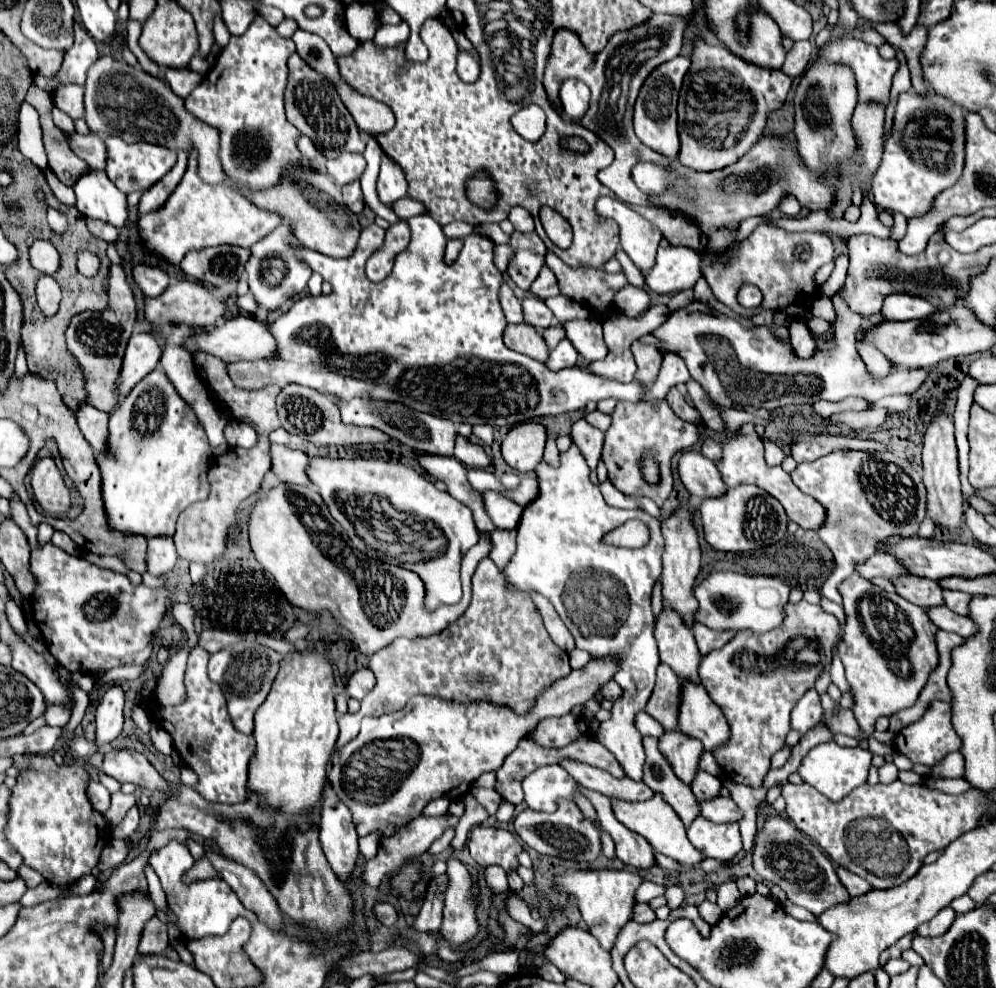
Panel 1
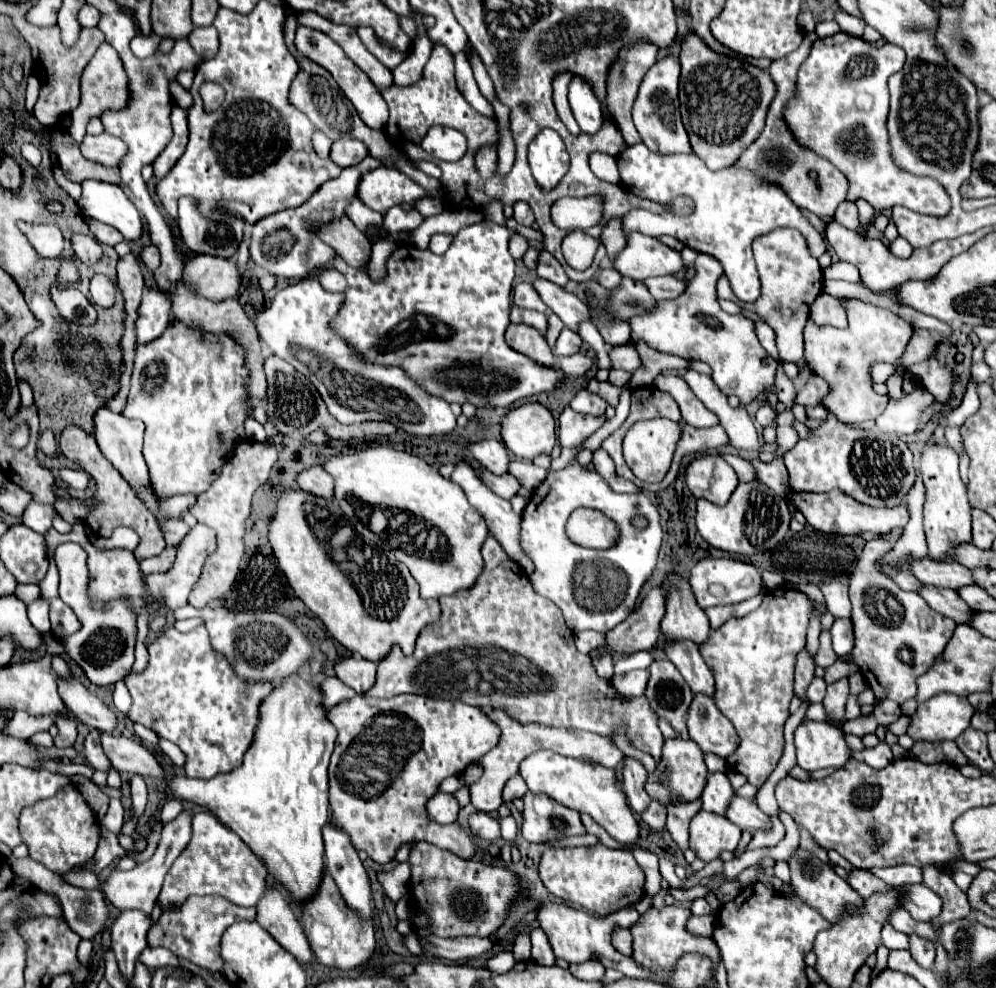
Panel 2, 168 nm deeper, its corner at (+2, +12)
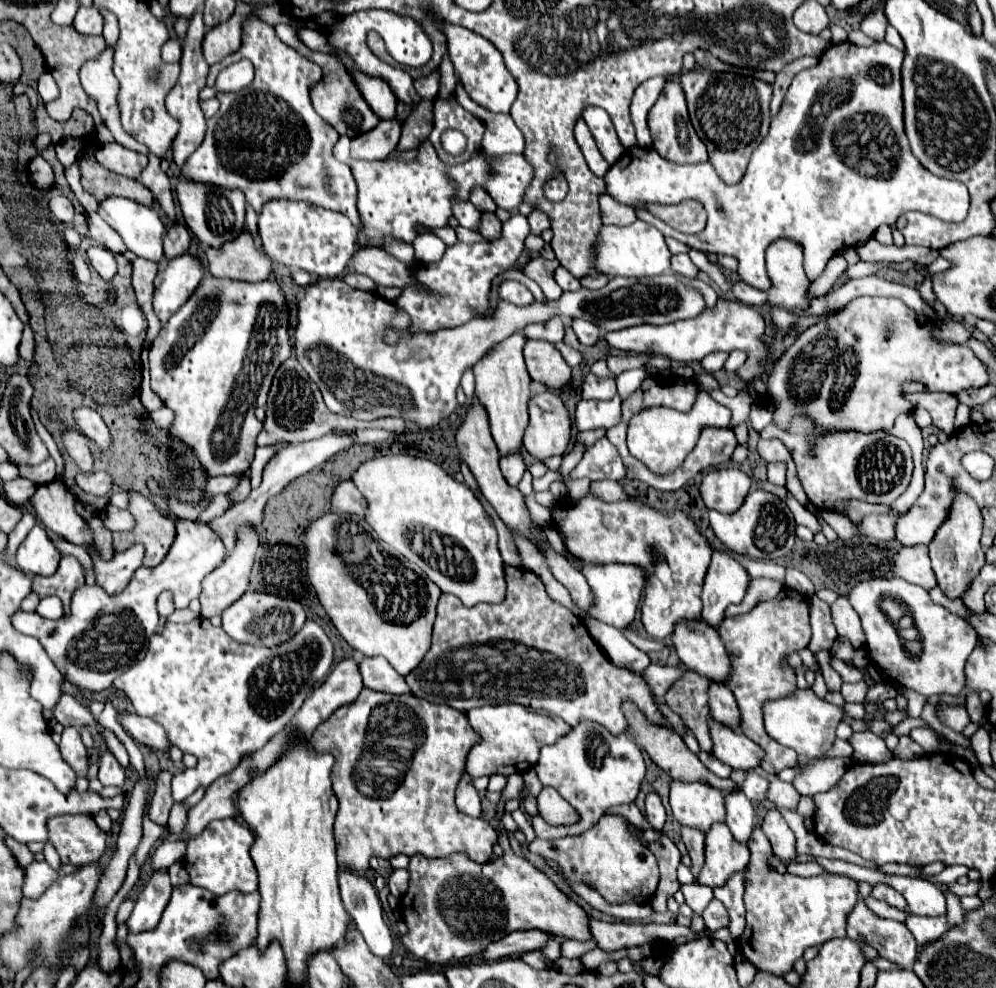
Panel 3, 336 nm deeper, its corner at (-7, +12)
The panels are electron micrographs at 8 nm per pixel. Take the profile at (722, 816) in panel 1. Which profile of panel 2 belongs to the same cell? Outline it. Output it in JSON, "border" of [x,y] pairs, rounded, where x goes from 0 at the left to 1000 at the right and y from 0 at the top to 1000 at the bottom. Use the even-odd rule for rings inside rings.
{"border":[[[738,805],[728,821],[728,827],[742,835],[744,839],[750,841],[760,841],[760,839],[774,839],[774,831],[772,827],[758,815],[756,809],[748,809]]]}

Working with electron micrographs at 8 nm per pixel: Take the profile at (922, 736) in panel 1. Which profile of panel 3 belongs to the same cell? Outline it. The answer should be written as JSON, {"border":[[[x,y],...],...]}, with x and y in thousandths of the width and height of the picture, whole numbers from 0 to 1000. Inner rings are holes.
{"border":[[[942,714],[942,724],[944,728],[956,736],[958,740],[966,740],[972,732],[974,732],[974,726],[972,726],[972,720],[968,716],[952,716],[952,714]]]}

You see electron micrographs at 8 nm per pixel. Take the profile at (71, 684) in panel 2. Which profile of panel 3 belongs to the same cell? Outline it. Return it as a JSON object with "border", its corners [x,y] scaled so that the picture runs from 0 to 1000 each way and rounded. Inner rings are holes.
{"border":[[[118,722],[118,730],[137,750],[145,752],[147,756],[153,756],[159,760],[169,760],[173,756],[165,736],[161,736],[153,728],[141,726],[137,722]]]}

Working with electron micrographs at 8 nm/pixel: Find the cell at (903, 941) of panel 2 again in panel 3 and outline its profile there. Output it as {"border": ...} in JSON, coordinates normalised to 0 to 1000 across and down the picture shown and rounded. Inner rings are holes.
{"border":[[[865,910],[851,926],[851,948],[876,956],[884,969],[900,975],[904,981],[916,981],[922,969],[920,950],[906,932],[892,932],[876,926]]]}

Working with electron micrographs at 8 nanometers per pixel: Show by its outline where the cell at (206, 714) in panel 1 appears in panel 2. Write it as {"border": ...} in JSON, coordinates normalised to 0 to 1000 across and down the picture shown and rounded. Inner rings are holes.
{"border":[[[204,633],[190,641],[166,637],[148,657],[148,677],[140,683],[126,685],[134,705],[130,728],[174,750],[188,766],[184,776],[188,786],[214,788],[216,784],[238,778],[244,772],[248,754],[252,754],[260,712],[272,699],[274,691],[244,691],[232,679],[228,667],[212,659]]]}

